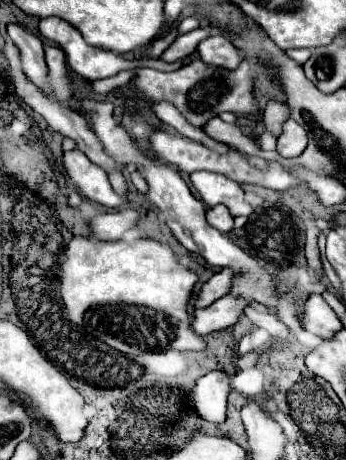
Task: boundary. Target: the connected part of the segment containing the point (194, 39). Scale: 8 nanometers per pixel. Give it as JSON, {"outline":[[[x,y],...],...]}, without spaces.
{"outline":[[[200,26],[196,30],[190,30],[186,34],[180,34],[174,44],[162,54],[162,60],[166,62],[176,62],[176,60],[184,60],[188,58],[190,54],[196,52],[196,46],[198,42],[202,42],[204,38],[210,36],[210,30],[206,30],[206,26]]]}

